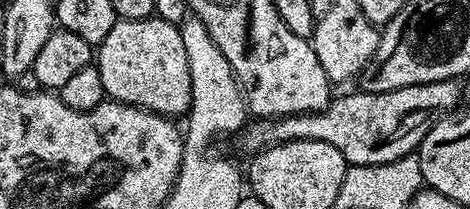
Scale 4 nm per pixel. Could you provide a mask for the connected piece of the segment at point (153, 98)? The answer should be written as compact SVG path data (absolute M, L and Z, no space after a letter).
M158 16L146 19L117 20L114 27L106 35L104 42L98 46L94 64L102 75L102 87L111 100L120 101L123 105L133 105L139 109L149 109L169 119L179 118L187 114L192 107L192 80L190 79L190 63L186 59L186 46L182 44L180 25L166 23L166 19Z

